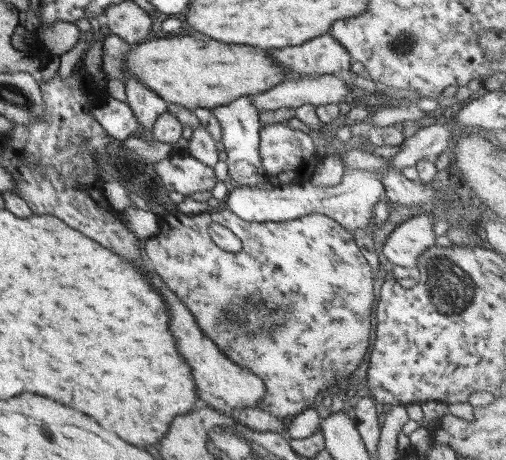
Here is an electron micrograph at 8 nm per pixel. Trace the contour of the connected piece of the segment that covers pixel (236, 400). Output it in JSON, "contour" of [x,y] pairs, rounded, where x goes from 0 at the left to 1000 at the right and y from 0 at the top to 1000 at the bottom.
{"contour":[[[289,593],[292,611],[316,633],[316,641],[324,646],[332,676],[336,676],[336,720],[348,737],[348,754],[356,763],[356,772],[364,772],[368,789],[379,798],[379,820],[387,833],[387,854],[401,876],[419,889],[455,902],[460,889],[480,889],[480,885],[508,885],[508,876],[524,857],[522,830],[502,815],[492,802],[466,793],[457,780],[443,776],[439,765],[431,763],[431,754],[387,711],[379,685],[372,680],[368,665],[328,624],[324,615],[316,615],[316,604],[300,593]]]}

